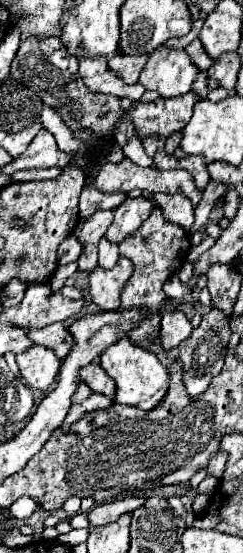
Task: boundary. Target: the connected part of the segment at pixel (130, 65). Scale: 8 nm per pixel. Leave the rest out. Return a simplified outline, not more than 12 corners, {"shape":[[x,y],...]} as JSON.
{"shape":[[115,54],[109,68],[125,84],[137,84],[139,72],[147,64],[141,56]]}

